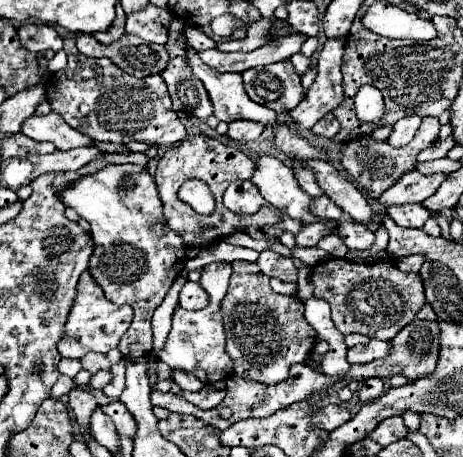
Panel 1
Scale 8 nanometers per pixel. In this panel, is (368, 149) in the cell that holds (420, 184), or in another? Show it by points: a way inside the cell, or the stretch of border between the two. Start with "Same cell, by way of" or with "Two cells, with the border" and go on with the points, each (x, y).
Two cells, with the border (379, 199), (381, 194), (387, 188), (390, 188), (390, 185), (395, 184), (402, 175), (405, 175), (405, 172), (416, 167)

